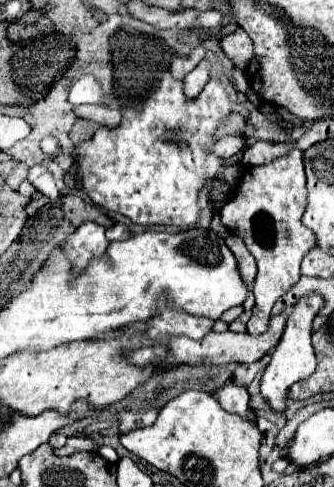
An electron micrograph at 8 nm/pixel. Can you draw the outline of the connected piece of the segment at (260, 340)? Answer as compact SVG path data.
M275 315L271 317L269 323L269 331L263 335L249 335L249 333L233 333L233 331L225 331L225 333L209 333L205 335L205 339L189 339L189 337L171 337L169 341L169 355L167 355L167 363L171 367L175 365L223 365L223 363L255 363L259 361L263 355L271 353L281 335L283 335L283 327L285 327L285 315Z

